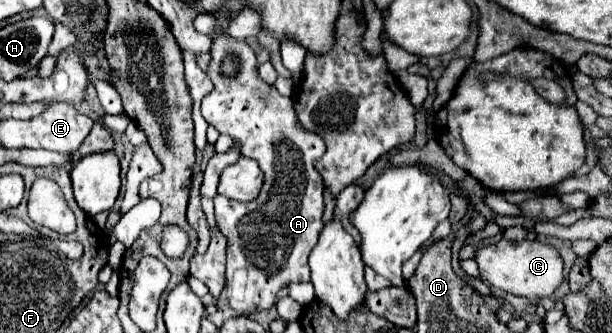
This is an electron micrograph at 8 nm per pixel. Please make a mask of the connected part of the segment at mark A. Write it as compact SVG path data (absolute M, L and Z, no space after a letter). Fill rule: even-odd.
M218 36L212 42L210 56L206 74L214 82L214 90L202 100L202 114L208 124L220 134L228 134L240 146L240 156L256 160L264 172L264 188L254 202L242 204L218 193L213 199L216 226L228 236L228 302L238 316L252 316L254 312L270 310L276 294L290 282L310 282L308 254L324 228L324 190L314 168L318 156L324 154L324 142L314 132L298 128L292 98L280 96L272 84L266 84L258 76L256 54L246 42ZM230 50L242 60L238 80L222 80L218 76L220 64Z

